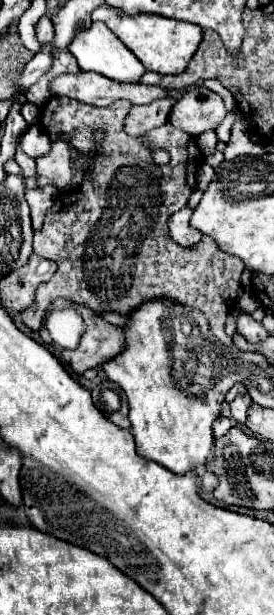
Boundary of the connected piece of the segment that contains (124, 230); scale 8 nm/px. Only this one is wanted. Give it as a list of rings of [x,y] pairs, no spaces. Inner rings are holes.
[[[116,100],[114,104],[110,104],[106,108],[96,108],[96,106],[88,106],[82,102],[66,102],[62,106],[48,108],[48,118],[52,122],[54,122],[54,118],[62,118],[60,120],[62,124],[46,124],[46,130],[52,140],[56,140],[58,134],[68,134],[70,142],[78,150],[88,152],[92,148],[98,148],[100,154],[94,158],[94,164],[92,164],[94,168],[92,168],[90,176],[86,176],[84,184],[76,192],[72,192],[72,196],[68,192],[64,198],[64,192],[62,192],[56,206],[52,206],[52,212],[46,214],[42,230],[34,232],[34,252],[40,254],[42,258],[56,262],[58,270],[50,282],[38,286],[34,304],[28,310],[20,312],[20,318],[30,330],[38,330],[42,326],[46,308],[56,298],[66,298],[66,300],[86,306],[98,314],[106,312],[106,310],[118,312],[118,314],[130,314],[130,310],[134,310],[136,306],[140,306],[146,300],[172,298],[172,300],[178,300],[194,310],[202,310],[206,314],[206,318],[210,322],[210,330],[216,334],[216,338],[226,346],[234,346],[232,338],[226,336],[226,332],[224,332],[224,324],[226,324],[226,316],[238,296],[240,274],[244,270],[242,260],[218,250],[218,244],[206,236],[192,248],[182,248],[176,242],[170,242],[170,238],[166,236],[166,222],[168,222],[170,214],[174,214],[178,208],[184,208],[188,202],[188,196],[198,186],[196,172],[200,166],[200,156],[202,156],[200,148],[190,134],[170,126],[170,122],[156,128],[154,138],[150,134],[140,136],[140,138],[126,136],[124,134],[124,118],[130,108],[132,108],[132,104],[128,100]],[[98,130],[104,132],[102,144],[94,144],[94,140],[92,140],[94,132],[98,132]],[[144,142],[150,142],[150,148],[146,148]],[[154,148],[164,148],[166,152],[170,152],[170,156],[172,156],[170,164],[156,166],[152,162]]]

